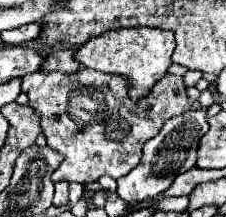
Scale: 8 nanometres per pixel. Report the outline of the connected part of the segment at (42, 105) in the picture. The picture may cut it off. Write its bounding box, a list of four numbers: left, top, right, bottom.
[21,69,197,185]

